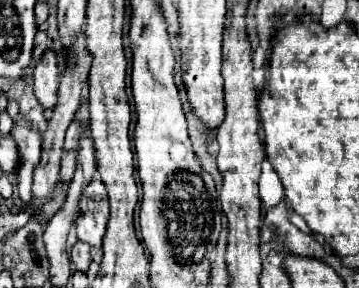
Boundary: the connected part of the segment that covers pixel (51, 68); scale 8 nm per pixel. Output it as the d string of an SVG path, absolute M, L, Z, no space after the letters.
M45 51L41 61L35 65L33 73L33 91L43 105L43 109L51 109L57 101L57 87L59 87L61 67L59 57L55 51Z

